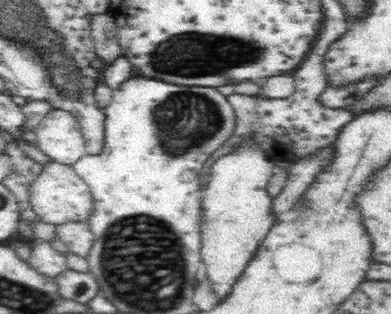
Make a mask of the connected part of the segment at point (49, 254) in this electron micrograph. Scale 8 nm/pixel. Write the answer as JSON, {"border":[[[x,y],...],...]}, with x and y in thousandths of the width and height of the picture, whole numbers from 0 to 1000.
{"border":[[[90,768],[84,777],[72,838],[110,879],[141,889],[179,857],[169,812],[141,796],[128,771]]]}

